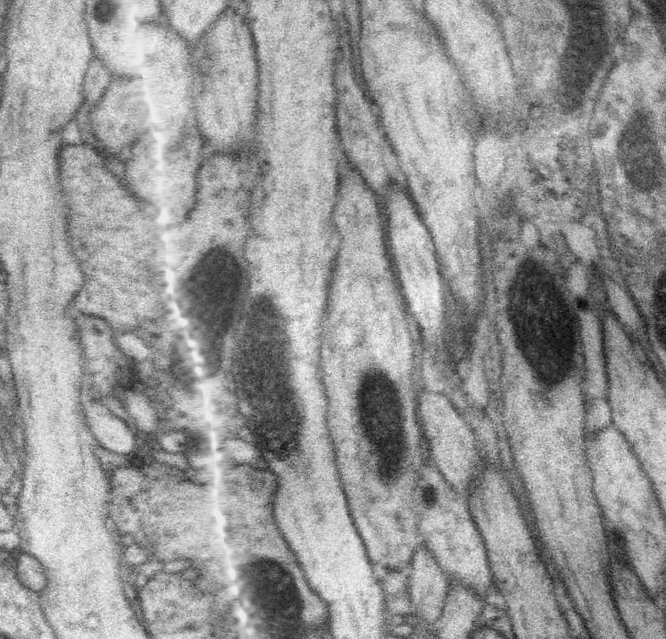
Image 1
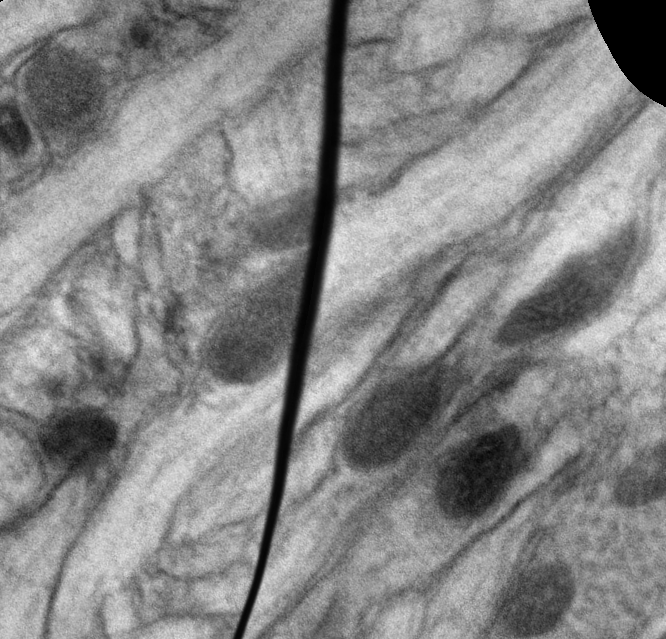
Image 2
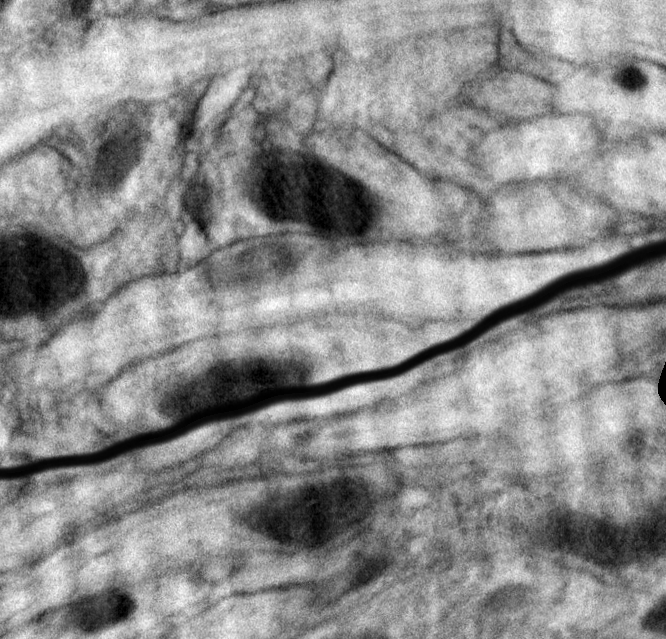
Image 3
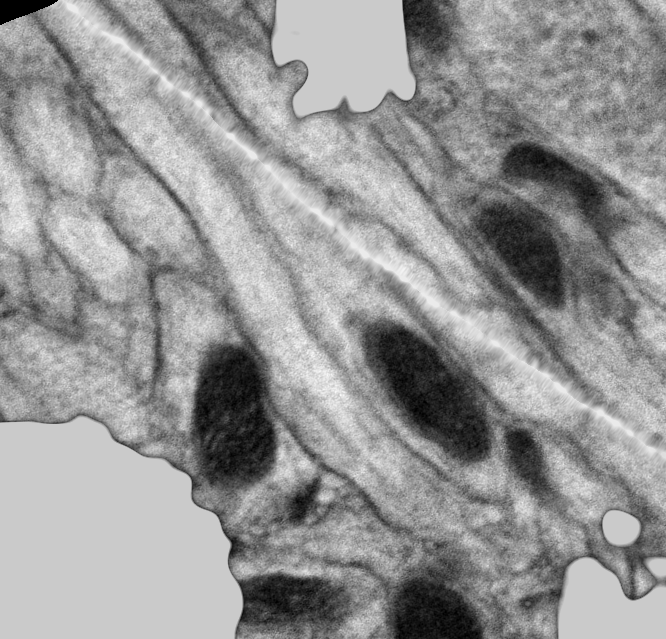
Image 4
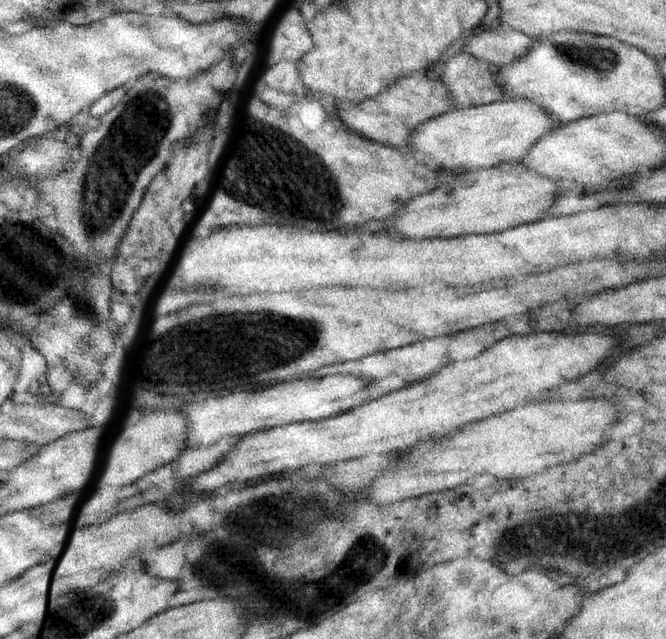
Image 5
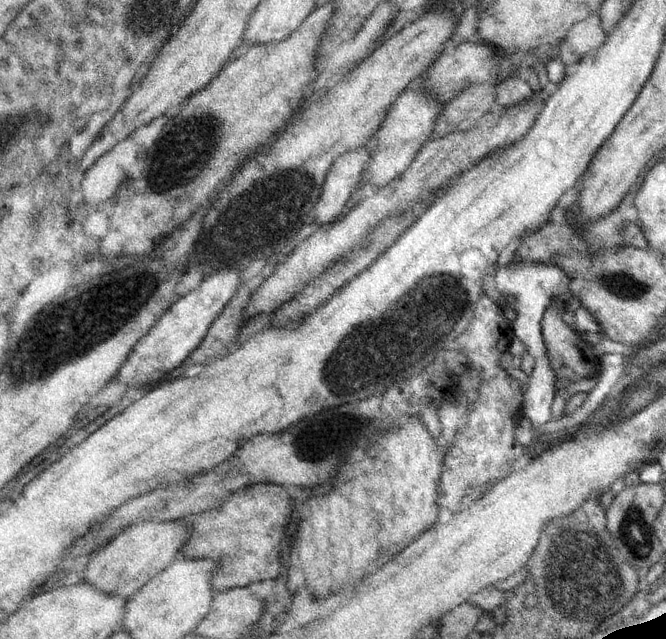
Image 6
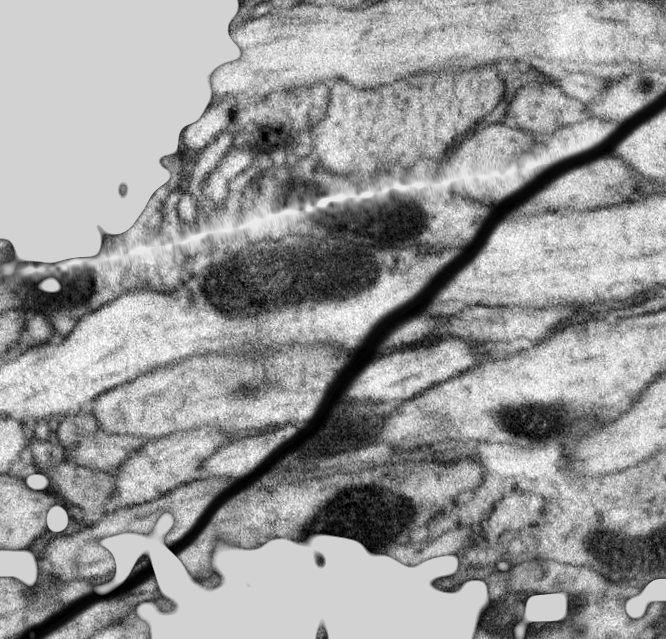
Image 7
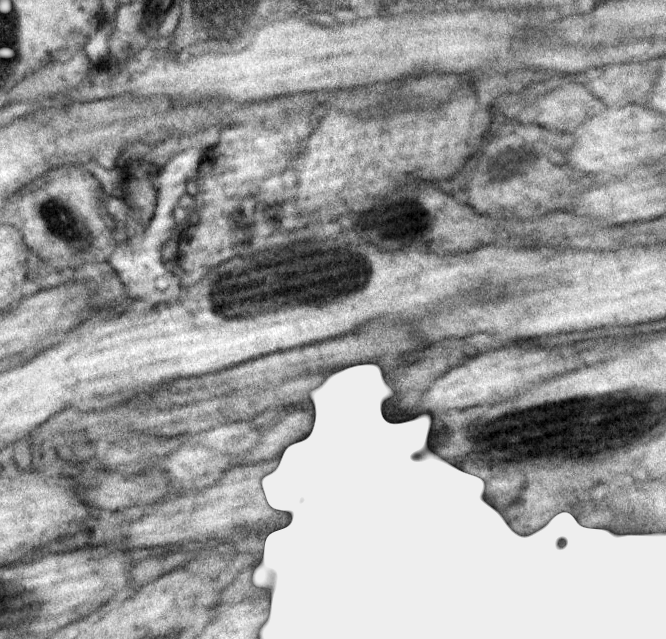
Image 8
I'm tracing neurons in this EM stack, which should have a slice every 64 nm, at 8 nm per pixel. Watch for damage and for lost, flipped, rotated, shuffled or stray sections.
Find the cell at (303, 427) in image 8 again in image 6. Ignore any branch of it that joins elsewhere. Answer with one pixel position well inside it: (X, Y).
(342, 178)

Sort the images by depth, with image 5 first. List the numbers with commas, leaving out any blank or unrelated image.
5, 4, 3, 1, 7, 2, 6, 8

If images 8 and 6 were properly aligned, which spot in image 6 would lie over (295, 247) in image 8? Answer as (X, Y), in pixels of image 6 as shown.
(400, 367)

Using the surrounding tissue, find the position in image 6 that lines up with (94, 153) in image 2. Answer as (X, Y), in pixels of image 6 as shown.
(561, 513)

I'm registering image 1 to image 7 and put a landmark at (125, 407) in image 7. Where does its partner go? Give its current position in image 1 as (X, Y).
(393, 544)

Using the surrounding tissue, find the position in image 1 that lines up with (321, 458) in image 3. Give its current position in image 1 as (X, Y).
(486, 331)

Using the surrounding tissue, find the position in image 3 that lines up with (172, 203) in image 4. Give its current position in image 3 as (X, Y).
(523, 248)

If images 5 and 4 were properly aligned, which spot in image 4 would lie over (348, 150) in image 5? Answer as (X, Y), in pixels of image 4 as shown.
(178, 373)

